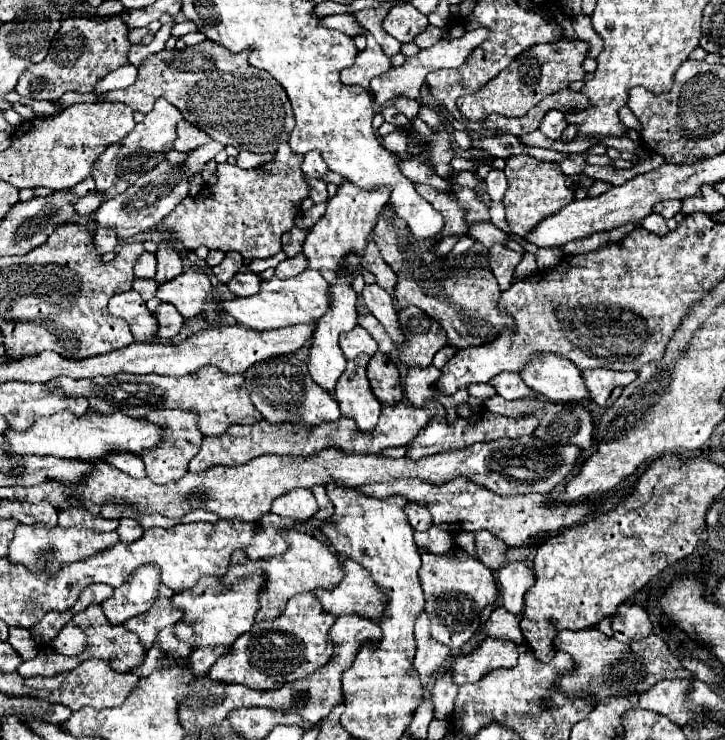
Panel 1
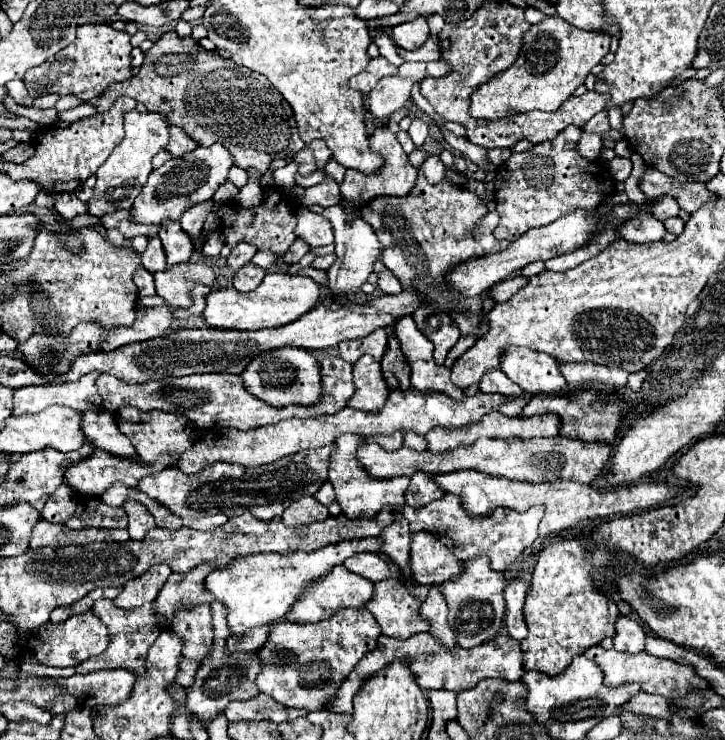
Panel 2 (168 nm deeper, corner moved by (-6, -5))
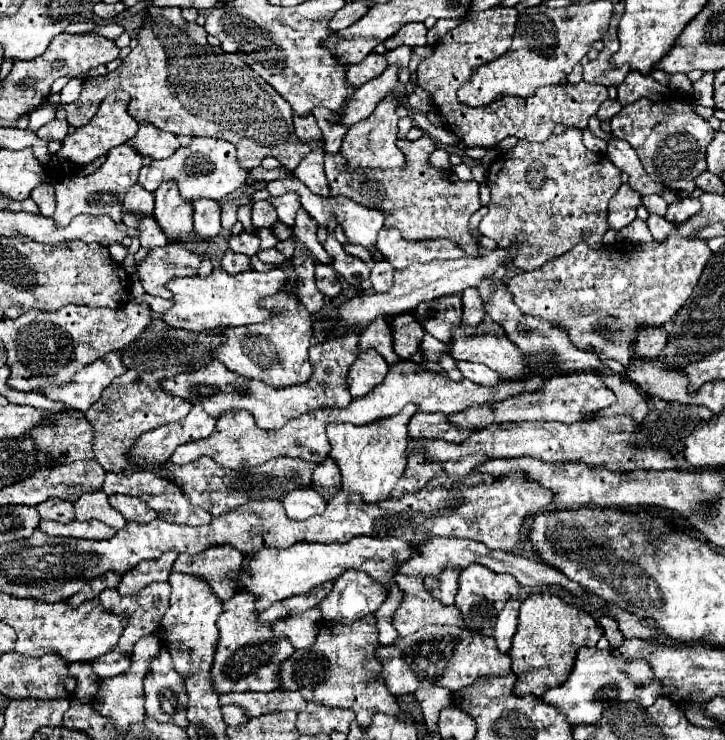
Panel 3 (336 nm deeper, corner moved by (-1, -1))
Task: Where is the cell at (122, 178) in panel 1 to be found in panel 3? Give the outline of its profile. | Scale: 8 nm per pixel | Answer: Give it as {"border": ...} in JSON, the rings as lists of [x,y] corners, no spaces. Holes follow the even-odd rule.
{"border":[[[130,141],[120,143],[118,147],[114,147],[114,151],[108,151],[106,161],[88,177],[78,177],[78,175],[70,175],[66,179],[60,179],[56,183],[56,213],[54,213],[54,223],[56,225],[68,225],[76,215],[80,213],[88,213],[88,215],[108,215],[112,217],[116,223],[122,223],[122,201],[124,195],[130,191],[130,187],[136,185],[138,181],[138,171],[142,169],[142,155],[138,155],[138,151],[134,151],[134,147],[130,147]],[[64,199],[68,199],[72,209],[64,209]]]}

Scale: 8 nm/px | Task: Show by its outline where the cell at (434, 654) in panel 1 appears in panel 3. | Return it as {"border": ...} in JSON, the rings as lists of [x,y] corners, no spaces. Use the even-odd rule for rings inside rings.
{"border":[[[446,569],[440,577],[426,577],[424,579],[424,587],[442,605],[452,605],[454,603],[454,595],[458,591],[458,573],[460,571],[456,571],[456,569]]]}

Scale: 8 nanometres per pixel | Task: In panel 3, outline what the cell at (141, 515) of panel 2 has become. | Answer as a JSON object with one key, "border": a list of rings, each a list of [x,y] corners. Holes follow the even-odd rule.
{"border":[[[112,495],[110,505],[124,515],[126,521],[136,521],[136,523],[148,523],[156,519],[158,515],[154,509],[150,509],[142,499],[132,497],[132,495]]]}

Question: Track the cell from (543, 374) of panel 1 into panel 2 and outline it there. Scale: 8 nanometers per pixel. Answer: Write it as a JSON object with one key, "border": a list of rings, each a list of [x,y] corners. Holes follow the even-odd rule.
{"border":[[[507,347],[501,353],[499,369],[529,395],[565,395],[569,389],[557,361],[527,347]]]}

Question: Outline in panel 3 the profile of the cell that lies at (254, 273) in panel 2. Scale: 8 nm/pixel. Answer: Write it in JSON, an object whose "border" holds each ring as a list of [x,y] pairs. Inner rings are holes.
{"border":[[[230,249],[226,251],[226,255],[222,257],[222,269],[228,271],[228,275],[240,275],[244,271],[250,271],[250,257],[240,255],[240,253],[232,253]]]}

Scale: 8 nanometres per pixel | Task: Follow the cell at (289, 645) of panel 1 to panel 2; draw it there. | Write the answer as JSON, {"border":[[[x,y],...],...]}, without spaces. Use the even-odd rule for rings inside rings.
{"border":[[[367,609],[335,611],[331,619],[319,623],[273,625],[267,643],[259,649],[263,671],[255,683],[261,693],[271,695],[285,707],[323,711],[337,697],[337,689],[355,665],[377,647],[379,635],[381,627]]]}

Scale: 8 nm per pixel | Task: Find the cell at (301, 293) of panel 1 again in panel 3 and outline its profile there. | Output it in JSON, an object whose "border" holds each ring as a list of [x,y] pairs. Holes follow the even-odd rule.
{"border":[[[280,267],[272,269],[270,273],[246,271],[236,277],[228,275],[224,269],[214,269],[206,279],[182,277],[170,281],[168,287],[174,293],[174,305],[160,317],[170,327],[180,327],[188,331],[212,331],[216,327],[242,327],[270,319],[274,311],[262,309],[260,299],[280,291],[288,291],[290,281],[286,277],[286,271]]]}

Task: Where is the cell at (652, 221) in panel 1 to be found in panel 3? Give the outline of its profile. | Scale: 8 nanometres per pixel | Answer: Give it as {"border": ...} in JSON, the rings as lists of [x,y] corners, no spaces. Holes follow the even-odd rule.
{"border":[[[686,197],[686,199],[678,199],[676,203],[668,205],[668,211],[666,211],[664,217],[666,217],[670,223],[680,225],[680,223],[688,221],[694,213],[698,213],[700,207],[702,207],[702,205],[700,205],[698,199],[690,199],[690,197]]]}

